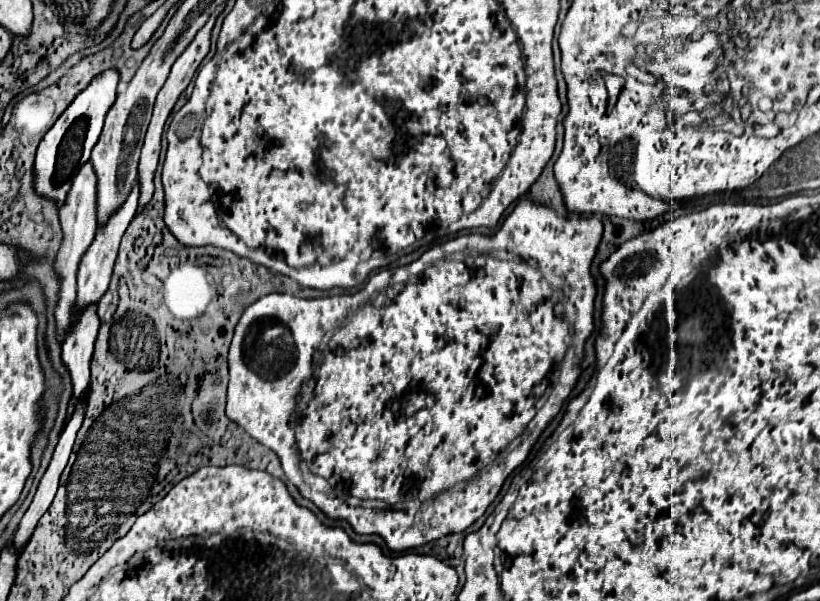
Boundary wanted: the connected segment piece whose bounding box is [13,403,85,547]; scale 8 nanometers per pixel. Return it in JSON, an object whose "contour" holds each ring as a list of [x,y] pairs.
{"contour":[[[79,403],[77,409],[75,409],[75,413],[73,413],[73,417],[71,417],[71,421],[67,423],[67,427],[63,429],[63,433],[59,437],[59,443],[55,447],[51,463],[49,463],[49,467],[47,467],[47,471],[45,471],[45,475],[43,475],[43,479],[41,479],[41,483],[37,487],[37,493],[35,493],[35,497],[33,497],[27,513],[23,515],[21,525],[17,529],[17,533],[15,533],[15,537],[13,537],[13,541],[19,547],[27,545],[25,541],[31,539],[37,521],[49,509],[49,505],[51,505],[51,501],[53,501],[53,497],[57,493],[59,477],[61,477],[61,473],[63,473],[63,469],[67,465],[67,459],[71,455],[71,449],[73,449],[73,443],[75,443],[75,435],[77,435],[79,427],[81,427],[83,413],[85,413],[85,403]]]}

